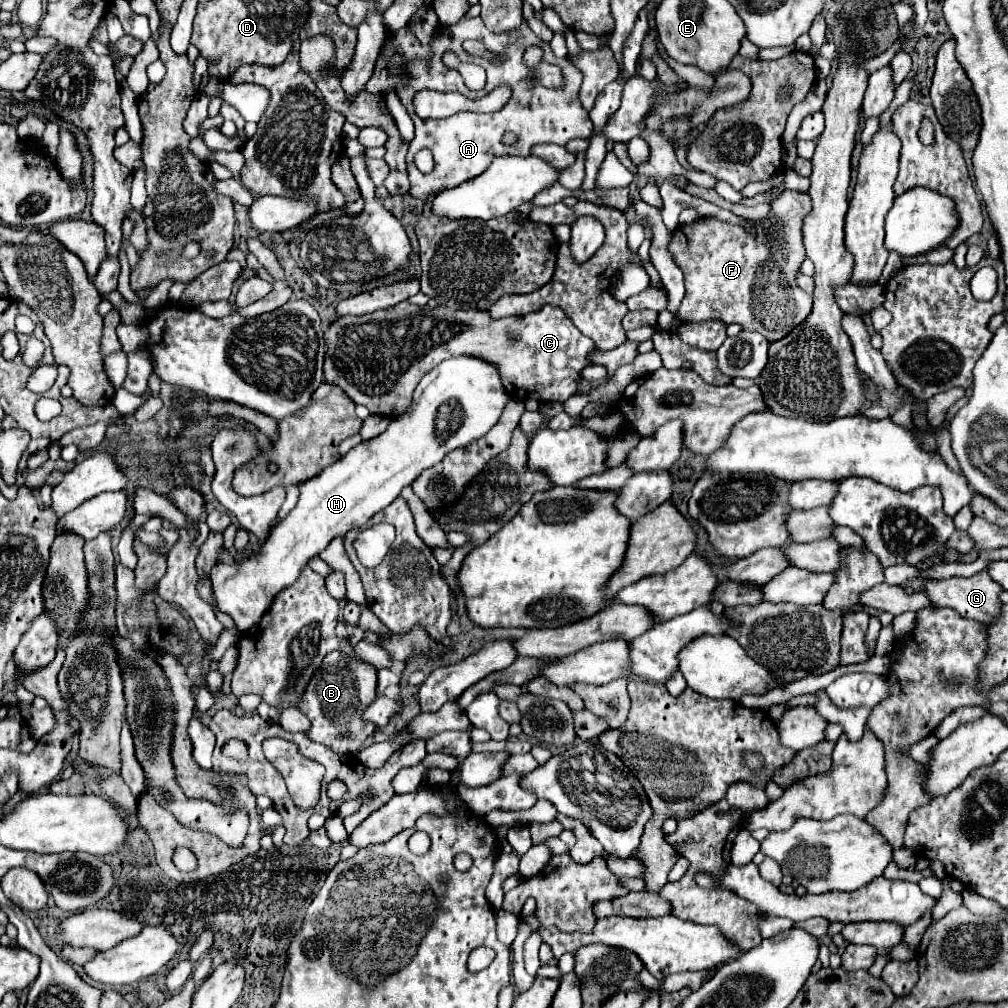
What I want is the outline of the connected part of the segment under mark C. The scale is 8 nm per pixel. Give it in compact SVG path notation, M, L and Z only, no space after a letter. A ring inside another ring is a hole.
M402 301L390 309L366 313L362 317L340 317L326 327L324 339L328 353L324 359L324 381L338 385L354 403L366 405L372 415L394 417L400 415L412 403L412 391L418 381L444 359L458 355L482 357L500 369L502 383L510 397L536 399L538 403L564 403L572 395L578 395L578 379L584 367L590 367L590 353L594 341L582 335L566 313L558 307L542 307L542 311L524 317L490 319L488 311L456 311L450 307L420 307Z

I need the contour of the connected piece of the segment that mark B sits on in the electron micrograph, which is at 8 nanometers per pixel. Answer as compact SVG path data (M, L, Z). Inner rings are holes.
M328 653L322 661L322 667L306 685L306 691L298 705L298 709L310 719L310 729L306 731L306 737L330 747L338 755L356 755L364 741L370 739L376 731L376 725L362 717L364 709L368 709L368 705L378 697L376 673L378 671L372 665L358 661L348 653Z

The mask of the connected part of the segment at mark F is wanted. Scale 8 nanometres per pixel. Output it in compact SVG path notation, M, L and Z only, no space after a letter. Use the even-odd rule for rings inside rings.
M784 191L782 197L772 203L772 207L774 207L774 223L758 223L760 233L756 237L748 235L738 225L730 225L710 217L702 217L692 225L680 225L674 231L670 251L674 255L674 261L682 269L686 283L686 295L678 307L680 321L720 319L724 323L740 323L744 331L758 331L768 341L778 341L810 315L812 295L804 293L796 285L796 271L806 257L802 243L802 227L804 217L810 213L812 199L808 193Z

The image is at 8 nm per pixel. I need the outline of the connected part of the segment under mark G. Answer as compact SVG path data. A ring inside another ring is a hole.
M980 571L972 577L950 577L950 579L942 579L942 581L926 581L924 589L930 595L930 599L934 599L934 603L938 603L938 607L950 607L950 609L958 611L964 619L978 621L986 627L990 627L1000 617L1002 607L1004 607L1004 603L1000 601L1000 593L1004 589L998 587L998 583L994 583L994 579L990 579L988 571Z

